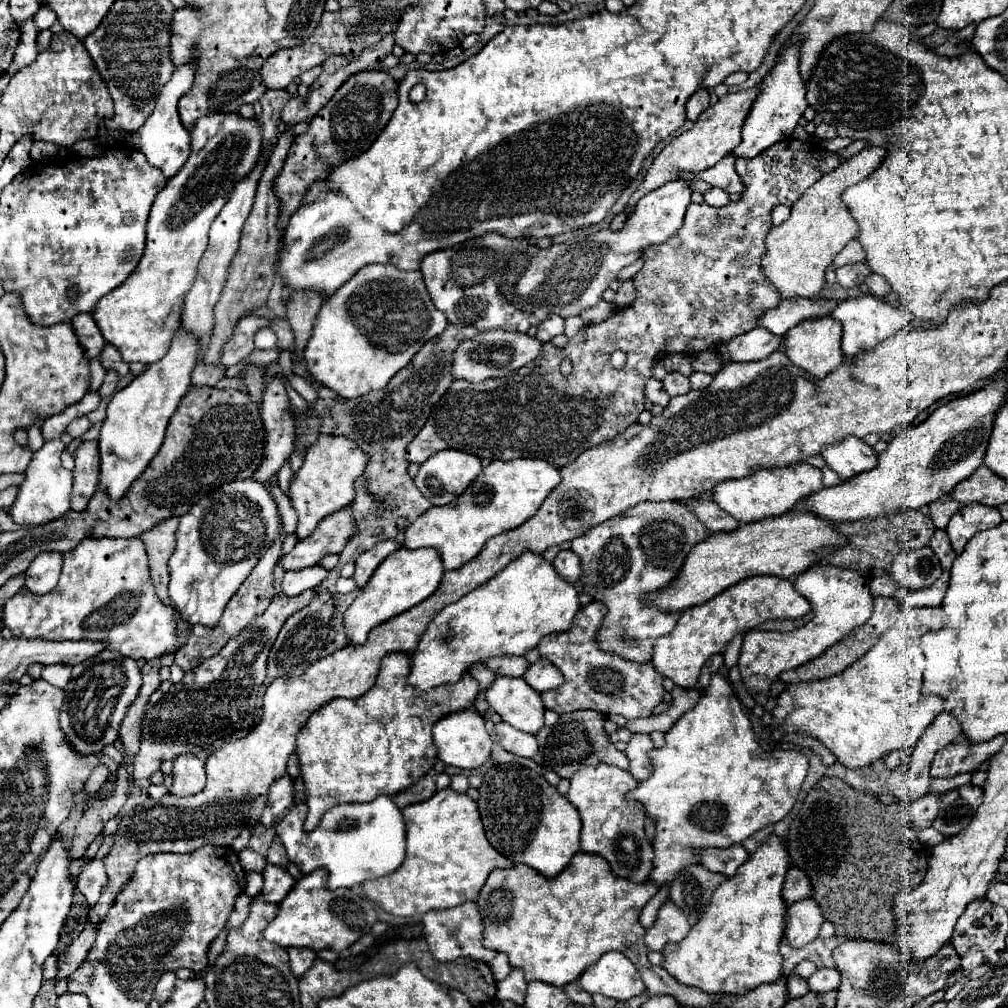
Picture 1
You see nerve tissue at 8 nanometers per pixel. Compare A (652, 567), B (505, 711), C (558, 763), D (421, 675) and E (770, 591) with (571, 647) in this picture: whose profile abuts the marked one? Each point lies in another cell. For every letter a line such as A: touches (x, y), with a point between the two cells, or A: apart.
A: touches (607, 651)
B: touches (542, 701)
C: touches (585, 709)
D: touches (561, 631)
E: touches (657, 669)

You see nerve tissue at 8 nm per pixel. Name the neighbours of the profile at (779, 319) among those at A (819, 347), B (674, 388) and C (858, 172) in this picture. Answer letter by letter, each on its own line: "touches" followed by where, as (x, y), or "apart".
A: touches (804, 320)
B: apart
C: touches (800, 297)

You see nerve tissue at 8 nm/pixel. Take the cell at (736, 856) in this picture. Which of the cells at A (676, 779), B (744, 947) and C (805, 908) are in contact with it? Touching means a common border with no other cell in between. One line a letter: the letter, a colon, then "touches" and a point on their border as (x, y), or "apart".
A: touches (715, 847)
B: touches (740, 865)
C: apart

